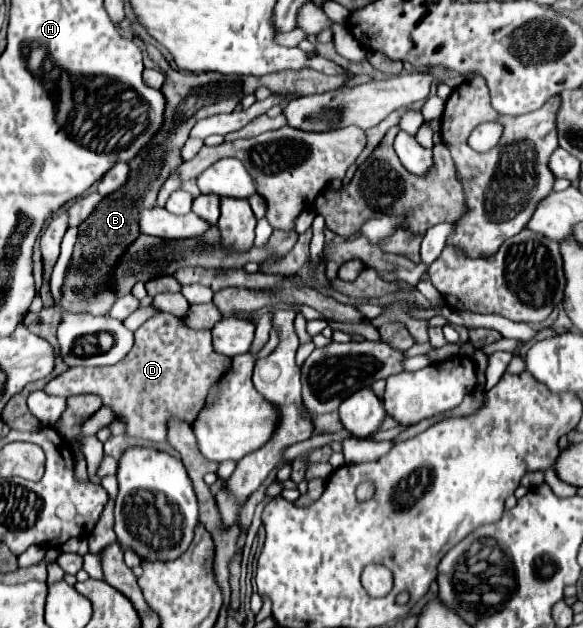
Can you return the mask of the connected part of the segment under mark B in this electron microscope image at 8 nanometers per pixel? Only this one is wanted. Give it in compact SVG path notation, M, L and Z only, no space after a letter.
M147 45L147 53L153 63L157 63L161 69L167 71L167 81L161 87L169 103L169 111L165 111L165 131L161 131L161 135L157 135L157 139L153 139L153 143L149 143L149 147L145 147L145 151L141 151L137 159L129 161L129 167L131 167L129 187L123 187L121 191L117 191L117 195L107 195L97 205L93 215L85 223L79 225L79 237L73 249L73 263L71 263L73 273L67 273L65 285L63 285L65 307L73 307L73 311L89 311L93 315L109 313L109 307L113 305L115 295L113 291L109 291L109 287L105 287L105 275L109 267L115 263L115 259L121 257L125 247L133 239L137 239L139 207L141 209L153 207L157 199L157 191L161 189L165 179L171 175L173 167L179 167L183 163L179 151L183 143L187 141L187 133L197 119L235 111L241 99L245 95L253 95L259 87L267 87L273 95L301 97L301 95L313 95L321 91L339 89L347 83L345 75L325 77L317 71L279 71L277 75L263 75L261 79L241 77L241 75L227 77L221 73L183 73L183 71L173 71L169 65L163 67L163 55L155 47Z

